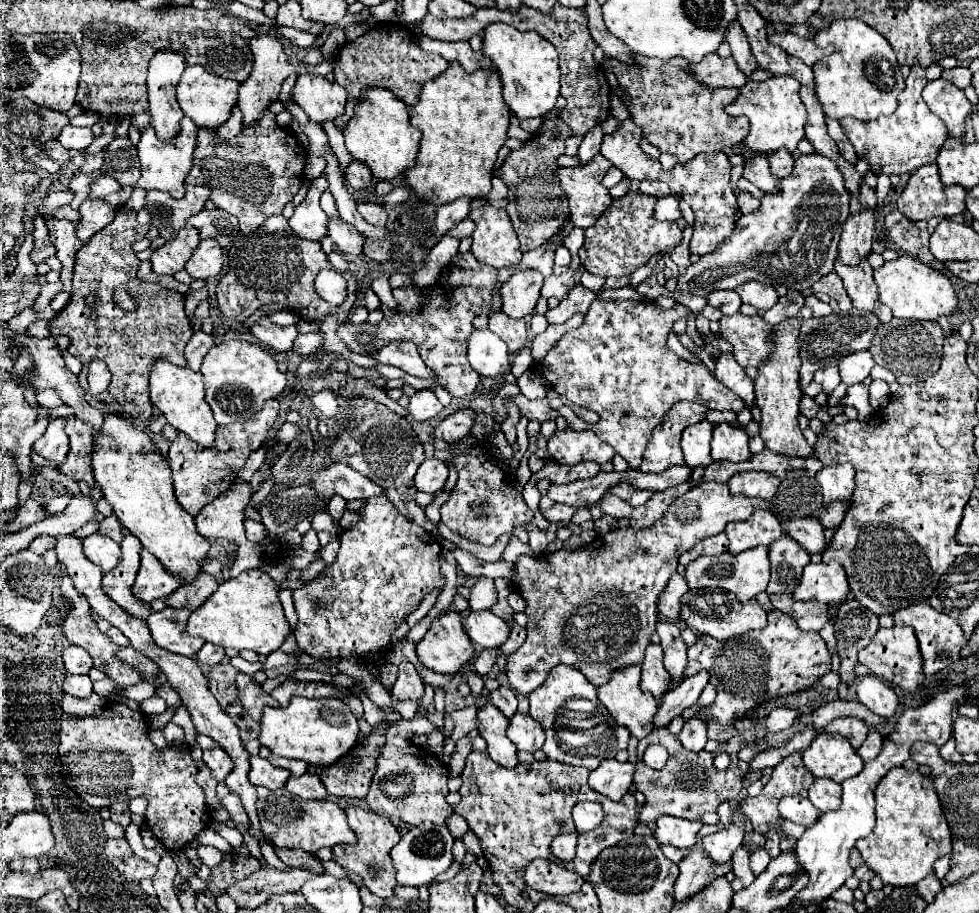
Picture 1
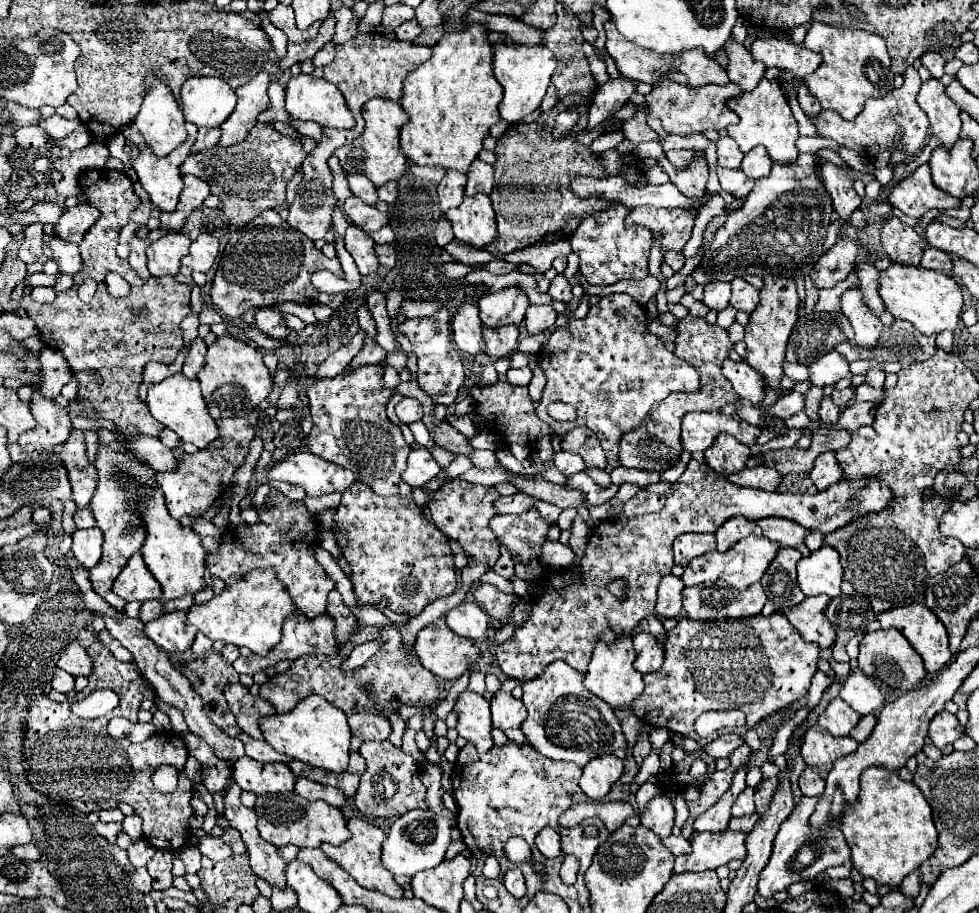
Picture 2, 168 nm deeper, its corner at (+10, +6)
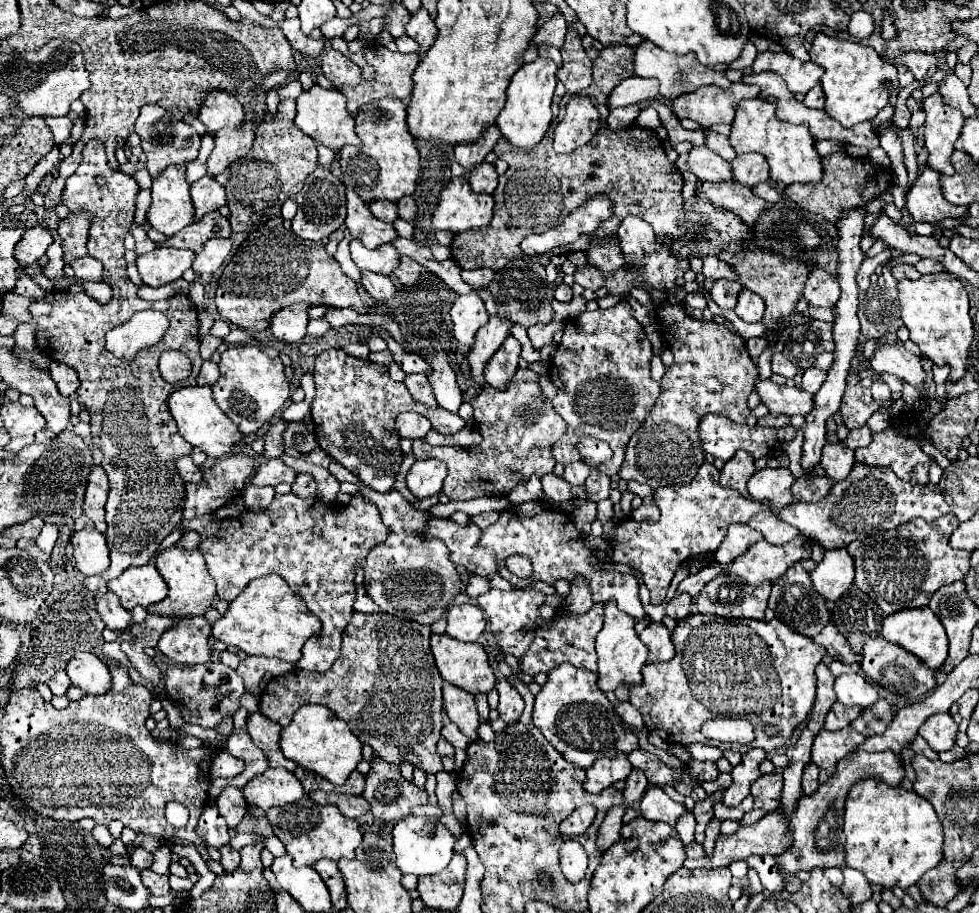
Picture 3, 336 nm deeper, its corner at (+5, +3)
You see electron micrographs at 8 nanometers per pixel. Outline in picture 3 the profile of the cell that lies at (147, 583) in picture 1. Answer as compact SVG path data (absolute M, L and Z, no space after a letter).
M153 563L129 567L119 579L111 581L109 591L113 591L125 609L135 605L149 607L167 597L167 585Z

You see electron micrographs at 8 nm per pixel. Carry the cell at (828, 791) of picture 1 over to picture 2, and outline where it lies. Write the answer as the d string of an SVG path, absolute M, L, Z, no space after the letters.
M806 766L806 770L800 774L798 784L804 796L820 796L826 786L824 778L820 776L820 772L814 766Z

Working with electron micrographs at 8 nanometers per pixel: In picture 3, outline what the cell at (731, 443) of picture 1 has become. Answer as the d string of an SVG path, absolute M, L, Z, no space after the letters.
M739 449L735 453L735 457L731 457L723 465L723 469L721 469L721 485L729 487L729 489L737 489L745 497L749 497L745 483L753 473L755 473L755 459L747 451Z

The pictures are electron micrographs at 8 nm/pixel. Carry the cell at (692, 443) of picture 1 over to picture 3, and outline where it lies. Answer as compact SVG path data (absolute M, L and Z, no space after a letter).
M705 415L699 421L699 439L705 453L723 461L731 459L737 449L745 449L759 459L769 455L777 445L773 427L737 425L723 415Z

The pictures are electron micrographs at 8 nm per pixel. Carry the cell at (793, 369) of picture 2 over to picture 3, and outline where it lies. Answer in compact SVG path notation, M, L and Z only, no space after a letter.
M777 351L777 353L773 355L773 359L771 359L771 369L773 369L773 373L779 373L779 375L783 375L783 377L787 377L787 379L795 379L795 375L797 375L797 371L799 371L799 367L797 367L795 363L791 363L789 359L785 359L785 355L783 355L781 351Z

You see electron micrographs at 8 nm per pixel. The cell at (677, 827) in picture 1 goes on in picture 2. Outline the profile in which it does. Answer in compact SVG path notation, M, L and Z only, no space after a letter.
M662 794L648 802L648 806L640 816L640 822L642 826L656 832L660 838L668 838L674 828L674 816L676 816L676 810L672 800Z

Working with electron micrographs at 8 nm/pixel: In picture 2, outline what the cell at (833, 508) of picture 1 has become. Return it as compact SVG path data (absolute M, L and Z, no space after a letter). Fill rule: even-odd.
M696 460L688 462L682 476L672 484L672 488L664 496L666 496L666 504L658 514L644 514L644 516L634 516L634 518L618 516L618 518L608 518L608 520L600 522L594 528L596 532L590 536L590 542L586 546L586 554L582 558L580 568L560 570L560 574L556 578L550 578L550 582L536 582L536 586L534 586L536 596L534 596L534 606L532 606L528 622L522 628L516 628L514 634L504 644L500 644L496 648L496 660L498 660L498 664L506 676L520 678L520 680L532 680L532 678L538 678L544 672L544 668L548 664L552 664L554 660L566 660L578 672L586 672L592 650L594 650L598 640L604 640L604 638L610 640L612 632L632 634L634 626L644 616L654 612L658 582L662 576L672 574L672 566L674 566L672 542L680 534L686 534L686 532L710 532L712 534L728 518L732 518L734 514L740 514L746 520L760 520L760 518L770 518L770 516L786 518L786 520L798 522L806 530L818 530L826 536L826 534L850 524L854 518L858 518L862 514L886 510L886 506L890 506L890 502L894 500L894 492L886 484L878 482L878 478L872 478L872 476L852 480L852 482L842 478L840 482L830 486L828 490L818 492L814 496L810 496L810 494L778 494L778 492L766 492L766 490L736 486L736 484L728 482L726 478L714 476L710 466L696 462ZM616 578L626 578L626 582L628 582L630 594L626 600L616 600L606 590L606 584L610 580L616 580Z

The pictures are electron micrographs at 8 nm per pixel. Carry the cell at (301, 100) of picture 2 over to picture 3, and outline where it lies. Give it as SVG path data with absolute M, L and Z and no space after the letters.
M313 85L309 91L303 91L297 97L295 125L329 149L341 149L343 145L361 145L361 139L355 133L355 121L349 115L345 103L345 95L337 89L323 89L321 85Z

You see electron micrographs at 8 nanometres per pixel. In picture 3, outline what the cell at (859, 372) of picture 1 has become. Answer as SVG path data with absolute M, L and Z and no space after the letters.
M809 367L809 369L805 369L805 373L803 373L801 385L803 385L803 389L805 389L807 393L815 395L815 393L819 391L819 387L823 385L825 377L827 377L827 371L817 369L817 367Z

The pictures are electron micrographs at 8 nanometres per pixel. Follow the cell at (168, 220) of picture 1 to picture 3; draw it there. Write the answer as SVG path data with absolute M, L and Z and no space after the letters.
M203 177L191 185L191 199L195 207L195 221L199 221L209 211L225 205L225 189L211 177Z

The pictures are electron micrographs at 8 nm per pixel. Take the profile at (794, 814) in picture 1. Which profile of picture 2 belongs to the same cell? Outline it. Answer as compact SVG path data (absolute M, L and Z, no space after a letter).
M772 776L772 778L764 778L764 780L758 784L756 794L754 794L756 814L762 814L762 812L766 812L766 810L768 810L770 800L772 800L772 796L774 796L776 788L778 788L778 784L776 784L776 776Z

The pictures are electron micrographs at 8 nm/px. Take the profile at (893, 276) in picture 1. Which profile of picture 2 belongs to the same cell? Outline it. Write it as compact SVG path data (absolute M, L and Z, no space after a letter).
M892 264L888 270L880 272L880 296L894 318L914 324L914 328L924 336L934 336L942 330L954 332L960 322L962 290L950 274L926 270L922 266Z

